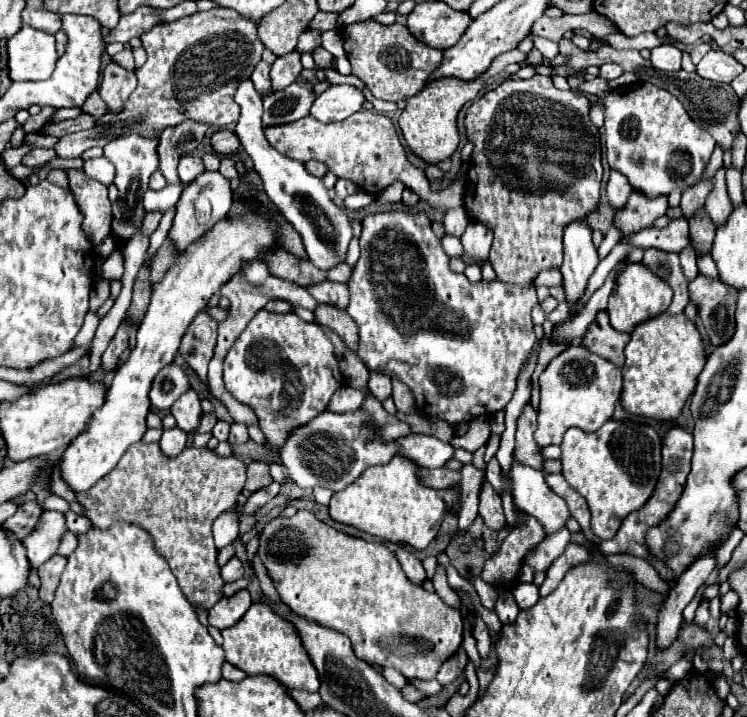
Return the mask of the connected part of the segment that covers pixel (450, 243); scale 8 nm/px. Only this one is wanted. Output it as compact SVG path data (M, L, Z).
M444 235L442 239L442 247L444 251L450 255L450 257L462 257L464 251L462 251L462 243L458 237L452 237L452 235Z

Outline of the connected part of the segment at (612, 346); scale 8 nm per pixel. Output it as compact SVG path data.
M602 311L596 315L596 319L590 323L586 337L584 337L584 347L616 367L624 365L624 347L630 341L630 335L626 333L616 333L612 325L608 323L608 315Z

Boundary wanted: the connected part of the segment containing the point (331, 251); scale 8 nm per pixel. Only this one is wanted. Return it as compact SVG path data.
M242 79L238 83L234 101L240 105L240 119L234 127L234 131L236 131L242 147L246 149L250 159L254 161L254 169L262 177L266 195L276 205L280 215L300 233L304 247L306 247L306 253L308 253L308 259L312 259L312 263L322 271L328 271L328 269L336 267L338 263L344 263L346 253L348 253L348 243L352 239L352 225L350 225L346 211L340 209L338 205L334 205L322 179L308 175L306 167L300 161L294 161L294 159L288 159L286 155L280 155L264 139L262 119L260 119L262 97L258 95L258 91L254 89L254 83L250 79Z

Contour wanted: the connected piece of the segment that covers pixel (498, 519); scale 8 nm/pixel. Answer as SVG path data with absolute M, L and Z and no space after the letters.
M486 483L482 493L480 493L480 511L478 513L484 521L484 525L494 529L494 531L500 531L506 525L506 519L504 519L504 513L502 513L502 501L494 493L490 483Z

